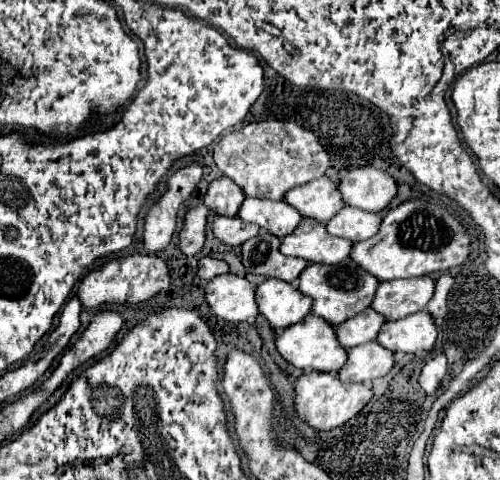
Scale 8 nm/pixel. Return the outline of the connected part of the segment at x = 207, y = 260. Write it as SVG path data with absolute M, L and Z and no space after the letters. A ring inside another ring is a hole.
M202 257L198 261L198 277L202 281L210 281L222 273L228 273L228 263L224 263L220 259L212 259L212 257Z

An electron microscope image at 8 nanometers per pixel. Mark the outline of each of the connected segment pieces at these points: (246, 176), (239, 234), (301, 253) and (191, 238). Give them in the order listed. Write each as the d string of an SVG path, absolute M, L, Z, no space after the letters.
M256 121L240 131L224 135L214 147L214 163L222 175L242 187L246 197L282 199L292 187L322 177L328 169L328 153L318 137L294 121Z
M216 215L212 223L214 237L226 245L242 245L244 241L258 235L258 225L244 223L240 217L222 217Z
M302 217L298 227L282 239L280 251L290 257L306 259L308 263L334 265L350 255L350 247L352 243L328 235L322 223Z
M196 205L186 211L184 215L184 227L180 231L180 251L184 255L196 255L206 239L206 217L208 209L204 205Z

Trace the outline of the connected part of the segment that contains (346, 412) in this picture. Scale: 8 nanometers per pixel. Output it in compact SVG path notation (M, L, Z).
M310 371L304 373L294 383L294 409L296 415L308 423L316 431L332 431L358 415L358 411L368 403L372 397L372 387L364 383L342 383L338 381L336 373L318 373Z

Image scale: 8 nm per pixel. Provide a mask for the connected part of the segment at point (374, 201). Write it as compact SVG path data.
M374 167L352 169L338 185L342 201L350 207L358 207L370 213L378 213L388 207L396 195L396 181Z

